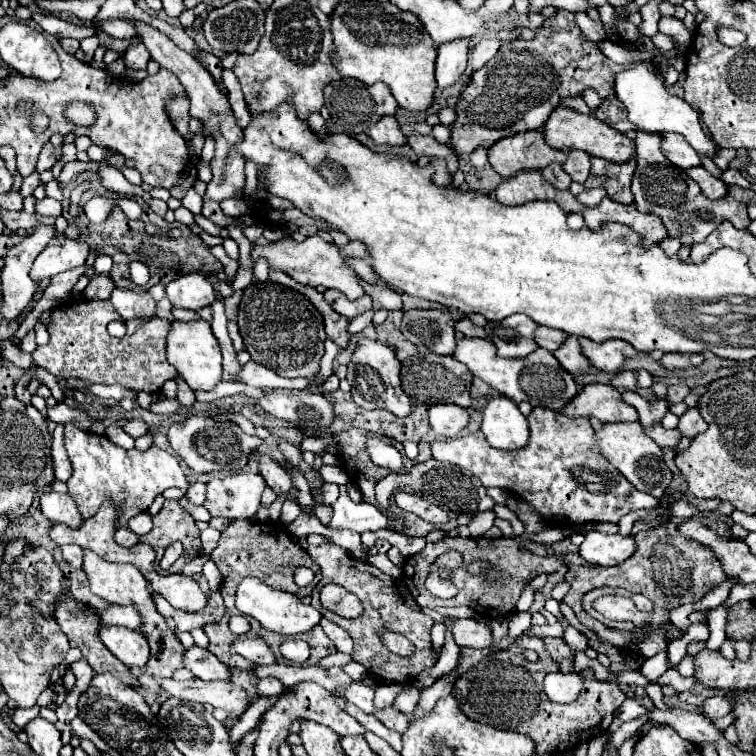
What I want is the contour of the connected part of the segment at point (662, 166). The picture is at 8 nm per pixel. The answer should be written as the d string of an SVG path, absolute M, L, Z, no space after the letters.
M636 132L636 172L632 178L634 204L640 212L656 214L662 218L668 234L678 238L682 244L692 246L704 242L712 230L724 220L732 222L734 228L744 230L750 224L746 204L736 202L732 196L724 196L720 200L710 200L704 196L700 186L686 174L686 170L674 166L662 152L662 138L650 132Z

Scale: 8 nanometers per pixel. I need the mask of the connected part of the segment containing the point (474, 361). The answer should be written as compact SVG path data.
M462 338L456 346L456 360L468 366L468 370L490 384L494 390L510 398L512 402L530 402L532 406L542 406L550 410L562 410L578 392L572 374L568 374L560 362L544 348L524 356L524 358L500 358L496 354L496 346L482 338Z

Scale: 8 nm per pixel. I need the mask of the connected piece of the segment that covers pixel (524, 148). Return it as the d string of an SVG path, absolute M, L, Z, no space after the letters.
M530 130L530 132L518 132L514 136L502 138L488 150L488 160L492 168L504 176L510 178L518 170L530 170L530 168L544 168L552 162L564 164L566 152L550 148L542 132Z

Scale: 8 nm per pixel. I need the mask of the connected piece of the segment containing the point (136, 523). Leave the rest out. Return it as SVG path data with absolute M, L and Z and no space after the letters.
M142 512L142 514L134 516L134 518L130 518L130 520L128 520L128 528L130 528L132 532L136 532L138 536L146 534L146 532L152 528L152 518L150 518L150 514L148 514L148 512Z

